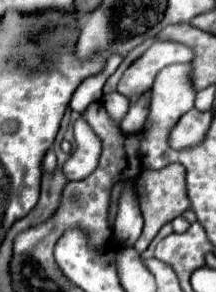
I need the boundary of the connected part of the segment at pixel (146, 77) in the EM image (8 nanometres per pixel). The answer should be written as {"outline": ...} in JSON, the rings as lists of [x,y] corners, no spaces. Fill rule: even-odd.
{"outline":[[[155,41],[121,77],[117,85],[117,93],[133,99],[139,97],[141,93],[149,91],[155,75],[173,63],[189,63],[193,61],[193,49],[175,43],[175,41]]]}

